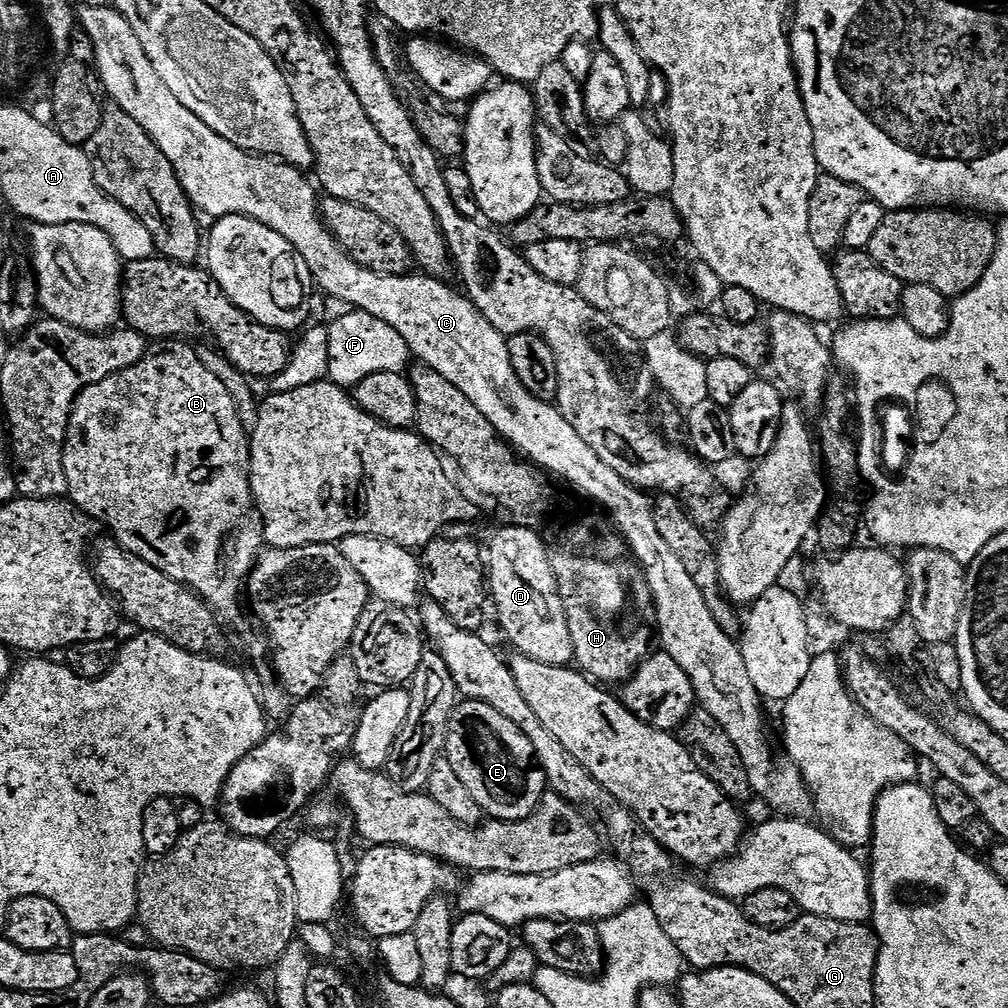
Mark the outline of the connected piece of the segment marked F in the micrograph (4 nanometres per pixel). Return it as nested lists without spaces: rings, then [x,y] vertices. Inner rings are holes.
[[[354,310],[349,316],[329,325],[328,337],[330,338],[330,362],[328,363],[327,377],[331,383],[343,388],[353,388],[363,378],[368,378],[371,374],[405,371],[408,360],[411,361],[412,358],[408,343],[392,326],[362,310]]]

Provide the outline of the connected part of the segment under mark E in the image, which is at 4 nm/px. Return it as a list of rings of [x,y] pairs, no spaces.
[[[461,699],[457,703],[448,727],[446,759],[450,766],[454,766],[454,774],[458,774],[458,779],[466,785],[466,790],[470,790],[470,798],[478,802],[485,817],[494,820],[525,820],[544,797],[544,772],[536,762],[536,751],[534,746],[530,746],[530,738],[526,738],[526,734],[522,734],[522,730],[518,730],[510,718],[498,714],[494,706],[486,706],[486,702]]]

